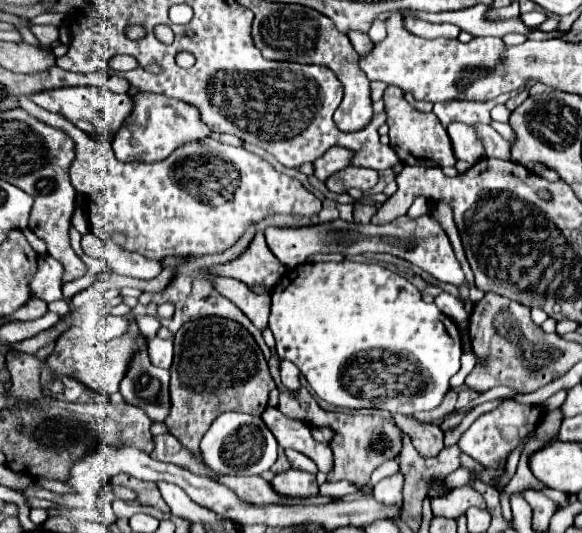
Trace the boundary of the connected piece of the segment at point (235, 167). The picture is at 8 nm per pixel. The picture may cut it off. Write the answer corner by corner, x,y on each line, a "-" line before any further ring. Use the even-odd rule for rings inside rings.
19,95
17,101
19,109
45,125
65,131
73,139
75,159
69,175
73,187
89,201
91,233
105,243
115,243
147,259
221,253
243,235
247,225
263,221
271,213
313,215
321,211
321,201
297,179
275,171
265,159
241,147
203,139
177,147
163,161
123,163
115,157
107,137
83,133
63,115
37,107
25,95
-
223,189
227,201
219,203
219,199
213,199
213,193
223,195

